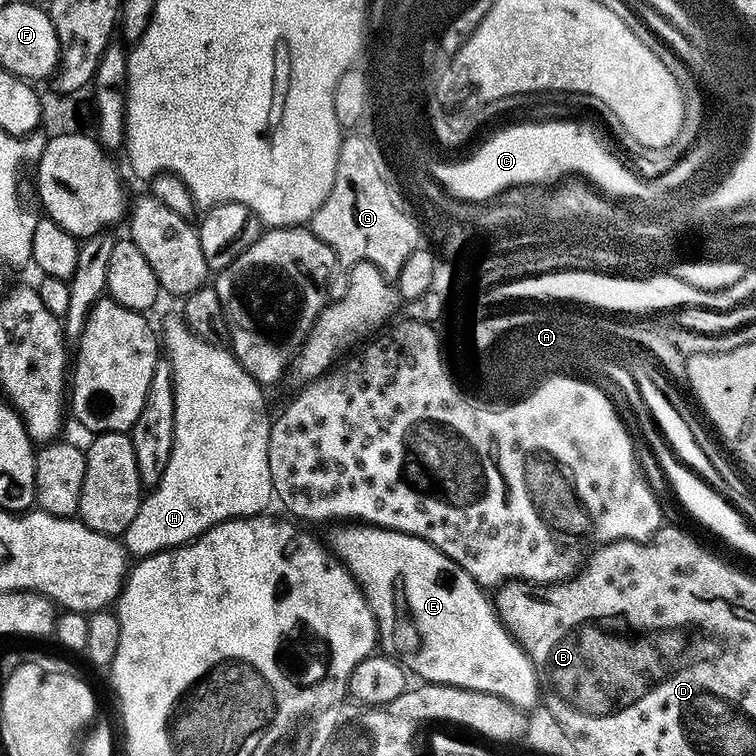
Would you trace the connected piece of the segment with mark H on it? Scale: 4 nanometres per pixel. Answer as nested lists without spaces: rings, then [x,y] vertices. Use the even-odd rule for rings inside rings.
[[[173,314],[167,318],[164,329],[162,331],[162,348],[166,353],[166,358],[172,364],[172,377],[178,380],[178,387],[176,388],[176,425],[174,432],[180,432],[180,438],[188,440],[188,436],[196,436],[196,438],[204,438],[204,440],[212,440],[216,442],[216,448],[224,448],[224,456],[228,460],[228,464],[170,464],[166,466],[166,474],[162,478],[162,482],[158,488],[151,489],[144,497],[144,505],[138,510],[138,518],[134,518],[134,522],[130,522],[130,530],[126,530],[122,537],[122,543],[128,550],[129,557],[143,558],[146,556],[157,556],[159,552],[166,552],[169,548],[180,548],[184,544],[191,544],[200,536],[205,536],[211,528],[217,528],[219,524],[225,524],[227,520],[243,520],[249,516],[262,516],[269,511],[268,508],[274,504],[274,497],[276,491],[274,490],[274,482],[270,474],[270,438],[272,437],[272,426],[274,423],[273,417],[268,417],[268,404],[264,401],[265,389],[257,380],[252,377],[248,371],[242,367],[232,355],[227,347],[219,344],[208,344],[202,338],[198,338],[184,323],[179,315]],[[236,406],[242,406],[242,416],[238,416],[234,410]]]

